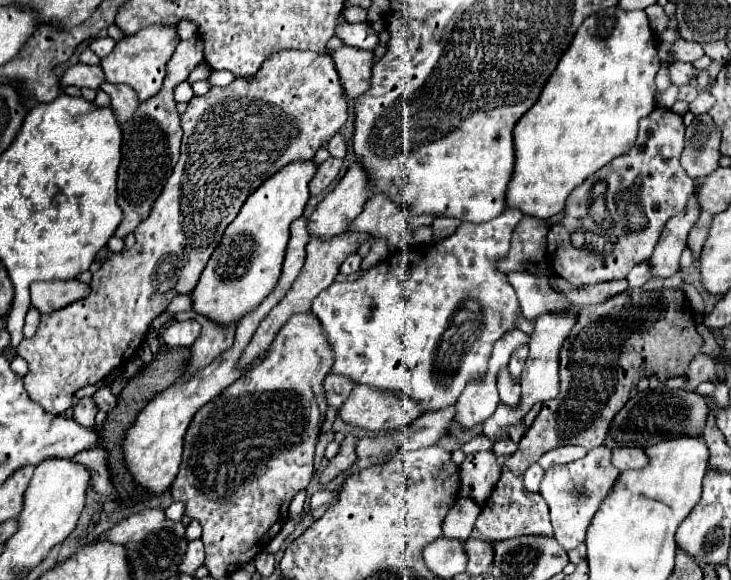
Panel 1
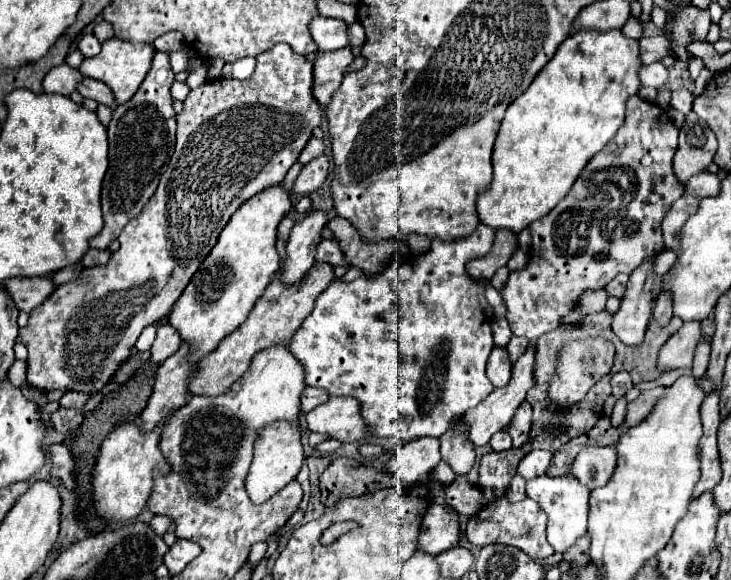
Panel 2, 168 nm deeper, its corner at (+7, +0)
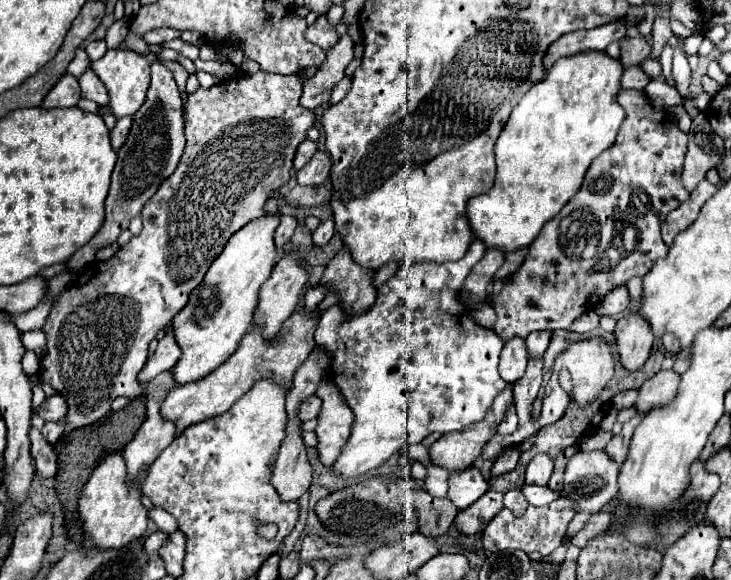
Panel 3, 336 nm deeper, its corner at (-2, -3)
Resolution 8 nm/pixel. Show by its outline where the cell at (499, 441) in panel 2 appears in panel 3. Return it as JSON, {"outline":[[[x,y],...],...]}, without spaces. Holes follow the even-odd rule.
{"outline":[[[511,406],[509,410],[507,410],[507,416],[505,416],[505,420],[499,424],[499,434],[501,436],[511,436],[513,432],[517,430],[517,414],[515,414],[515,408]]]}

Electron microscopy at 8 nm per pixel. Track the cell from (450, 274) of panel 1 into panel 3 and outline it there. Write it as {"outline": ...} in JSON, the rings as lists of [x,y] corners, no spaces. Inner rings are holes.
{"outline":[[[475,238],[463,260],[455,260],[451,264],[413,264],[399,268],[399,272],[377,290],[375,304],[363,312],[363,316],[343,320],[339,304],[333,304],[321,314],[315,330],[315,344],[323,344],[323,348],[331,352],[331,380],[355,414],[351,440],[333,464],[337,474],[353,478],[377,468],[401,446],[405,446],[405,438],[411,446],[419,444],[433,432],[447,434],[483,420],[495,396],[507,386],[497,372],[503,340],[493,330],[477,326],[469,308],[463,300],[459,300],[463,280],[469,276],[471,266],[485,256],[485,252],[487,246],[483,240]]]}

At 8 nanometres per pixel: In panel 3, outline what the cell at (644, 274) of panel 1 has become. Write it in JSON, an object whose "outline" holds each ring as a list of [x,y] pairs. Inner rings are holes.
{"outline":[[[627,286],[623,288],[615,288],[615,292],[609,292],[601,304],[597,306],[597,314],[609,314],[609,316],[615,316],[615,314],[621,314],[625,312],[627,308],[631,306],[631,298],[629,298],[629,290]]]}

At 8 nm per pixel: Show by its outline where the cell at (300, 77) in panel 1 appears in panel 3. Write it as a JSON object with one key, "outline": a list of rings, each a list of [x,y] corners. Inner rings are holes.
{"outline":[[[255,72],[255,74],[239,74],[239,76],[233,76],[229,80],[223,80],[211,88],[199,88],[197,92],[193,92],[187,102],[185,102],[185,114],[187,114],[187,124],[185,124],[185,138],[187,138],[187,146],[185,146],[185,152],[181,156],[181,162],[175,170],[173,176],[169,176],[163,186],[157,190],[155,198],[151,202],[145,204],[143,208],[143,230],[139,236],[133,236],[125,246],[119,248],[119,252],[109,258],[107,262],[95,262],[87,268],[87,280],[85,280],[85,272],[81,272],[75,282],[71,284],[71,288],[67,288],[63,294],[57,296],[55,300],[55,306],[43,326],[43,332],[47,336],[47,352],[41,360],[41,368],[39,368],[39,378],[47,384],[51,384],[69,404],[69,412],[65,416],[65,422],[67,422],[67,428],[83,428],[83,426],[89,426],[97,420],[101,420],[109,408],[111,408],[111,402],[117,398],[117,396],[127,396],[127,398],[137,398],[143,394],[143,386],[137,382],[137,374],[139,370],[143,368],[145,360],[147,360],[147,348],[149,348],[149,342],[157,336],[159,330],[163,330],[177,312],[181,312],[187,304],[187,298],[191,294],[191,290],[195,286],[201,284],[205,272],[209,270],[209,266],[213,264],[213,260],[221,254],[221,250],[225,248],[227,240],[239,230],[243,228],[247,222],[259,218],[265,214],[265,202],[269,200],[269,194],[279,190],[283,184],[287,184],[289,176],[291,176],[291,170],[293,170],[293,158],[295,158],[295,152],[297,152],[297,146],[307,140],[307,130],[315,124],[315,114],[307,108],[303,108],[299,104],[299,98],[301,98],[301,92],[303,92],[303,84],[305,84],[305,78],[301,72],[295,72],[295,74],[269,74],[269,72]]]}

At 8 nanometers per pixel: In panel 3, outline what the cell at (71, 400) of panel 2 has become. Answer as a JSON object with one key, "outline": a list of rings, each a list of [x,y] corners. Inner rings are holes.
{"outline":[[[59,394],[53,396],[53,398],[49,398],[49,400],[45,400],[45,402],[47,404],[41,406],[39,416],[45,418],[45,420],[63,420],[63,416],[67,414],[67,402],[59,400]]]}

